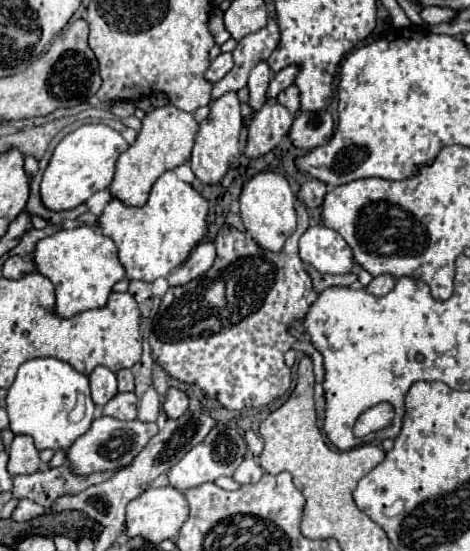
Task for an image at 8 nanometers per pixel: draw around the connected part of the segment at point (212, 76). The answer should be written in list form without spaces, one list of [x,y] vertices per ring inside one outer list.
[[[219,54],[219,56],[211,62],[211,66],[207,68],[205,80],[211,82],[211,84],[215,84],[215,82],[219,82],[231,68],[233,68],[233,58],[231,58],[231,54]]]

